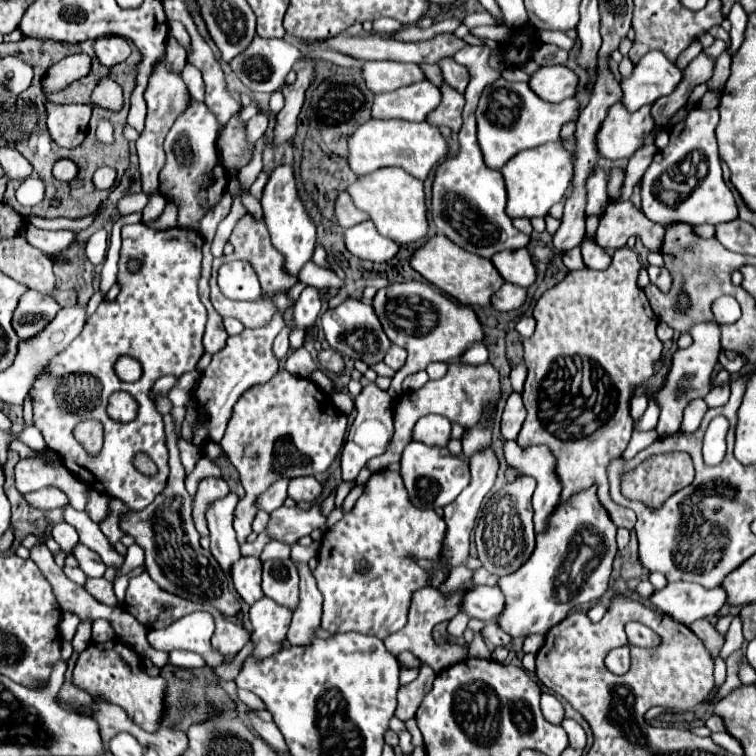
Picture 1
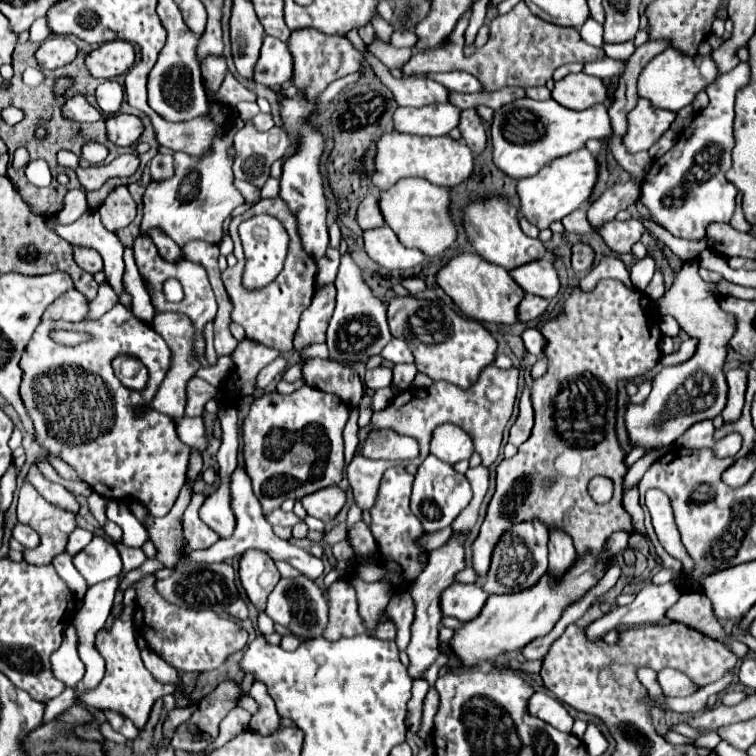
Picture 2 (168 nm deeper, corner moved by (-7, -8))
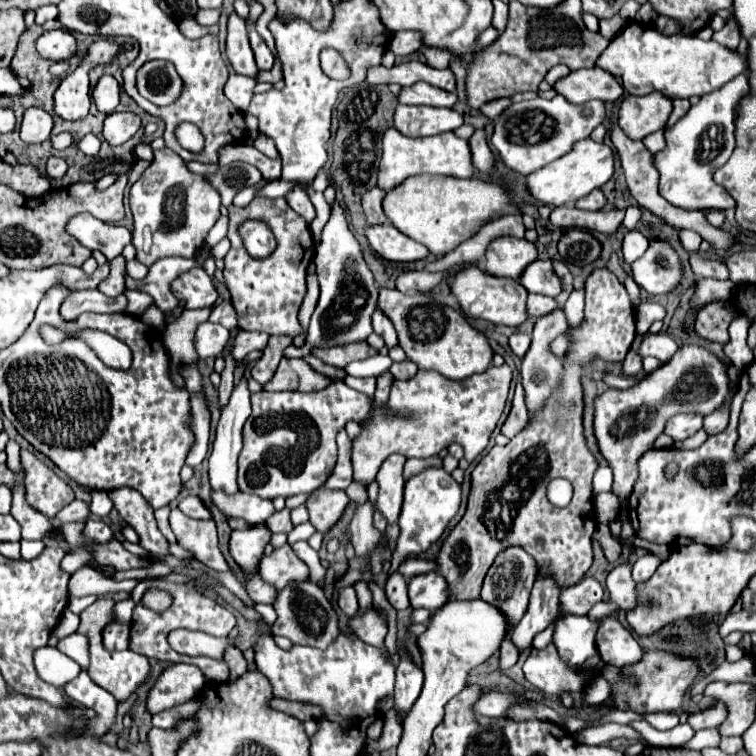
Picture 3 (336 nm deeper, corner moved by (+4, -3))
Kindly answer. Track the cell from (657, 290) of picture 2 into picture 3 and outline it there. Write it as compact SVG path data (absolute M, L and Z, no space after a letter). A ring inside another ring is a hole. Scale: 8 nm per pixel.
M653 238L647 252L631 264L631 274L641 290L657 296L667 294L679 286L683 278L683 268L671 244ZM657 254L665 254L665 258L669 258L669 270L661 270L661 266L657 266Z

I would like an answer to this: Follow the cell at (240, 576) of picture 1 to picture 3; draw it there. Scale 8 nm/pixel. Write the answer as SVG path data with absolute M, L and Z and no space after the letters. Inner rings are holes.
M267 522L253 524L245 530L233 530L229 540L229 550L243 572L257 570L257 562L261 560L261 552L271 538L271 530Z

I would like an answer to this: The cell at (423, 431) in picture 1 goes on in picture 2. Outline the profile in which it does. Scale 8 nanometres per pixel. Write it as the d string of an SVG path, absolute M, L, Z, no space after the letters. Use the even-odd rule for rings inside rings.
M444 423L434 429L430 441L430 453L436 455L440 461L454 465L462 459L470 459L472 451L474 451L472 439L460 427Z

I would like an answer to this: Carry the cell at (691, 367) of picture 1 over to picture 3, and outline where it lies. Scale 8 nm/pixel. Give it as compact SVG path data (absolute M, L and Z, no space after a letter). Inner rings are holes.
M683 344L669 362L647 374L639 384L627 390L609 388L593 400L593 434L597 438L601 456L613 470L611 490L619 498L621 506L627 504L627 498L637 480L637 458L645 450L653 448L655 438L665 428L665 422L673 414L681 412L695 412L701 416L713 414L727 402L729 394L731 380L727 374L727 364L703 346Z

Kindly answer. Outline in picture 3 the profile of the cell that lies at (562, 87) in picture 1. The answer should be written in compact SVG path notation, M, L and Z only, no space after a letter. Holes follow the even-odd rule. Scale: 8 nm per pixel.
M603 68L575 70L561 78L561 82L557 82L553 88L573 104L585 104L589 100L615 102L625 94L617 78Z

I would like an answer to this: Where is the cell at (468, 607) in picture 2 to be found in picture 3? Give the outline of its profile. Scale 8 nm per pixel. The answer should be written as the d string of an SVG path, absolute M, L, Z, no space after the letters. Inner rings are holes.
M425 572L409 578L407 590L413 608L427 608L433 612L449 600L447 582L437 572Z

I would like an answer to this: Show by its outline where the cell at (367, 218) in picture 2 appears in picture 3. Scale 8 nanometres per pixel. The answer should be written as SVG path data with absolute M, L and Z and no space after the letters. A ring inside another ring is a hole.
M373 188L369 192L363 194L363 210L365 210L365 216L367 216L367 224L373 226L373 224L385 224L387 222L387 216L383 214L383 208L381 208L381 202L385 198L385 190L379 190L379 188Z

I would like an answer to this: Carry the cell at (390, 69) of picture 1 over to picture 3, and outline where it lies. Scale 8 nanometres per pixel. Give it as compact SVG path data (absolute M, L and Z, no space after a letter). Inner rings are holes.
M417 82L409 88L403 88L399 94L401 104L425 104L425 106L439 106L439 108L453 108L457 102L457 94L445 92L435 88L427 82Z

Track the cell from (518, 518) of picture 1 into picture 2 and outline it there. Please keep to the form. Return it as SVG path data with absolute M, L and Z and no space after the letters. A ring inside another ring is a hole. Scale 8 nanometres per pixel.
M540 519L512 523L500 537L492 551L490 569L482 581L482 589L488 593L516 593L534 585L548 569L548 529Z

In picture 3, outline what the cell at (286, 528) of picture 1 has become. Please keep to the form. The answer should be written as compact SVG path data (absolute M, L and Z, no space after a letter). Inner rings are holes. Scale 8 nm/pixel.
M213 490L211 492L211 502L225 514L225 516L237 516L243 518L249 524L265 522L273 512L273 502L257 498L253 494L245 492L235 492L227 494L223 490Z

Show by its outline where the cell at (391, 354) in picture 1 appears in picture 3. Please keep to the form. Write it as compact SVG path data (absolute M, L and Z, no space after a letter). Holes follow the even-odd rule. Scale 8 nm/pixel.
M379 306L375 308L375 312L373 312L371 318L373 318L373 330L383 336L387 348L393 348L397 344L397 332L393 328L393 322L383 314L383 310Z

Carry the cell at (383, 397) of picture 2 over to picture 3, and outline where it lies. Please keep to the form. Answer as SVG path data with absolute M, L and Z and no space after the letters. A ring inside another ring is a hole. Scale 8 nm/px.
M333 382L321 392L305 394L297 390L287 392L257 392L251 394L253 412L243 426L243 450L239 454L239 474L237 484L241 492L273 500L277 496L289 498L301 492L315 492L325 484L333 466L337 462L337 432L345 430L349 422L359 422L371 410L371 400L363 392L349 388L345 382Z

